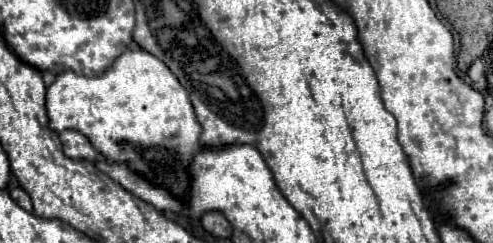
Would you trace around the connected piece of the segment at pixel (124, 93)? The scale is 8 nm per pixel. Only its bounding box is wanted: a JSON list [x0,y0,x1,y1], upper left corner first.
[47,48,211,204]

